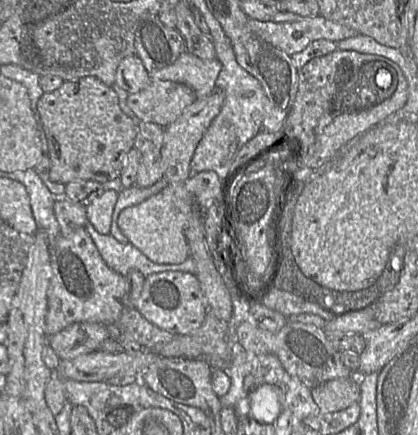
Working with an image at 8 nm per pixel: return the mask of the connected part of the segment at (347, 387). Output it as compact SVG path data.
M355 376L330 380L312 388L311 395L322 413L344 410L359 402L359 380Z

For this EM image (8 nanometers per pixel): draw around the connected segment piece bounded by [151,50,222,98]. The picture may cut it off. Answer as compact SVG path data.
M185 50L174 63L151 73L151 78L185 84L200 98L216 89L221 68L222 64L217 58L203 60Z

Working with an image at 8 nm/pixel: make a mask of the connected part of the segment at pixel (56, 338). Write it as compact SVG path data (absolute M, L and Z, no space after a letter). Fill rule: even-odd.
M77 322L48 337L48 344L60 360L70 360L99 350L109 337L109 330L103 324Z

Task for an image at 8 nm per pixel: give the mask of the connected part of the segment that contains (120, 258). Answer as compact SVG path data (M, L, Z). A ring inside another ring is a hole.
M87 216L84 228L107 266L123 276L133 270L138 270L145 278L151 274L166 271L179 271L195 275L195 263L190 256L181 264L156 264L132 244L120 243L110 234L100 234L89 222Z

